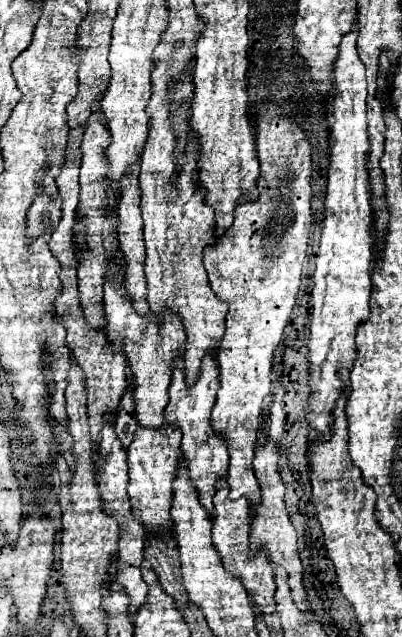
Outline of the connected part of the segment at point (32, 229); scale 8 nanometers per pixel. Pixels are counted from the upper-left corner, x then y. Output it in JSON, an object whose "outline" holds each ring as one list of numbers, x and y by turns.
{"outline":[[47,195,43,197,35,197,35,203,31,205,27,217,29,217,29,229,27,229,27,235,29,237,37,237,39,233,43,233,43,227,45,225,57,225,59,219,61,219,61,209,59,209,61,201,55,199,51,201]]}

